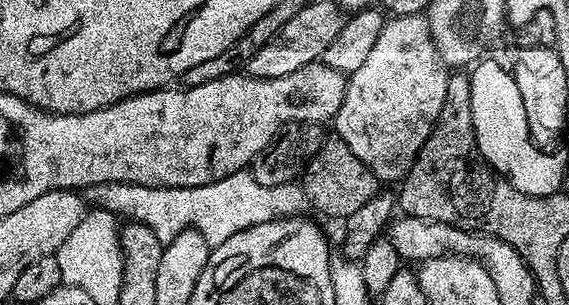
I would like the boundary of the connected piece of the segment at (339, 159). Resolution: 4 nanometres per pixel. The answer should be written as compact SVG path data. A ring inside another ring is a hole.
M337 136L327 137L322 146L312 156L306 169L300 175L300 183L306 194L309 209L319 210L330 218L344 220L352 216L362 205L368 204L380 192L379 175L373 174L358 157L344 144L344 140Z

